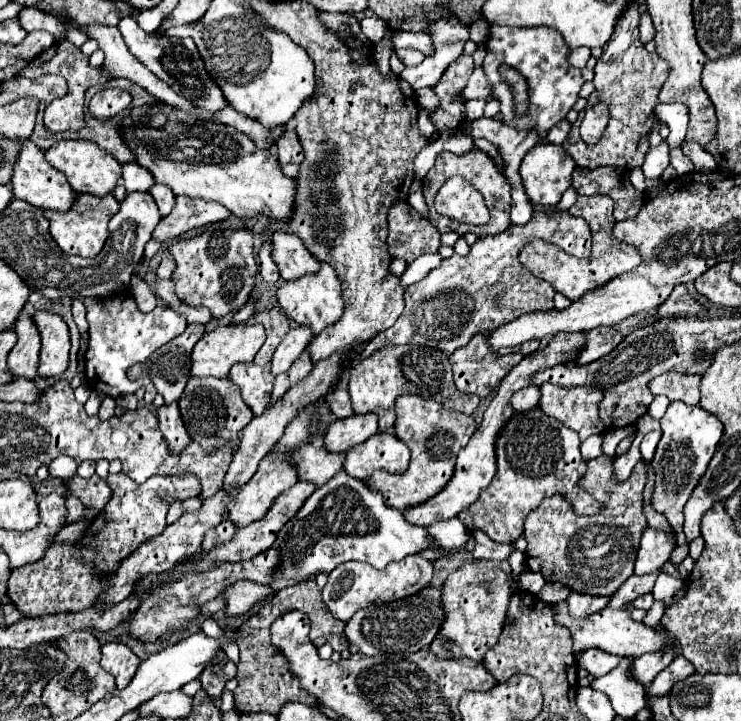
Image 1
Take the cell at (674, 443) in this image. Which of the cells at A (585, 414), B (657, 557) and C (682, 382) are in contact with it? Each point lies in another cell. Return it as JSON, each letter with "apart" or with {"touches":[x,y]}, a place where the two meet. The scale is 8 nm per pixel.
{"A":"apart","B":{"touches":[676,534]},"C":{"touches":[685,403]}}

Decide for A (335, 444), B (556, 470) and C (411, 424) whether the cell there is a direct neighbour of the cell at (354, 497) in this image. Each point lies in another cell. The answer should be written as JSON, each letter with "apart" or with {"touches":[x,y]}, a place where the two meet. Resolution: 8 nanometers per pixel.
{"A":"apart","B":{"touches":[464,524]},"C":{"touches":[382,497]}}

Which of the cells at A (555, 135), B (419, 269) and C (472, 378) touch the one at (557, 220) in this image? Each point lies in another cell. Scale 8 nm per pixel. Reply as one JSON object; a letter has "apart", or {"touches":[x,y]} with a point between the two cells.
{"A":"apart","B":{"touches":[425,275]},"C":{"touches":[469,341]}}

